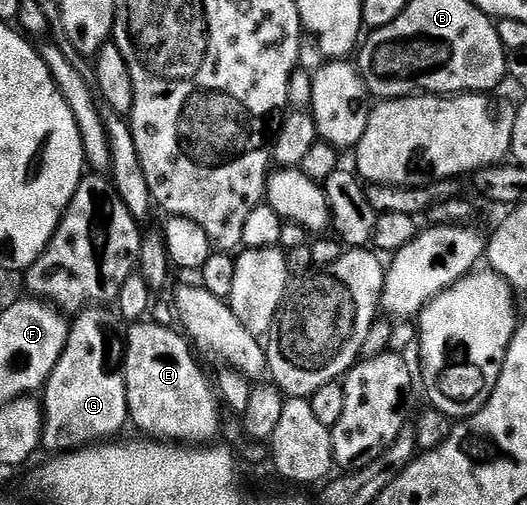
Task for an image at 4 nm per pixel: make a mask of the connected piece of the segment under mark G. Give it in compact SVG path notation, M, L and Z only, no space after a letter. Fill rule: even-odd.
M90 306L70 323L68 342L41 396L41 446L46 453L69 452L116 437L113 435L128 423L125 378L115 372L121 362L121 344L107 324L111 318L108 312L101 306Z

